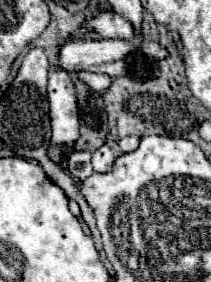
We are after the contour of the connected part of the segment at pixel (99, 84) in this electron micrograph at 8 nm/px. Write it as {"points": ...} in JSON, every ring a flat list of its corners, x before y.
{"points":[[76,72,74,76,82,76,82,80,86,80,86,84,90,84,90,88,98,88,100,94,104,94,110,84,112,84,112,78,108,74,92,74,92,72]]}

